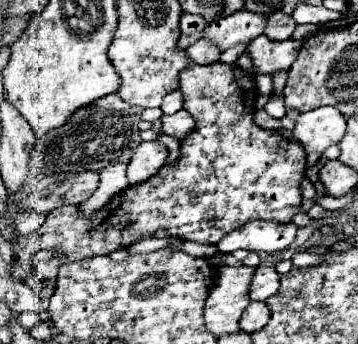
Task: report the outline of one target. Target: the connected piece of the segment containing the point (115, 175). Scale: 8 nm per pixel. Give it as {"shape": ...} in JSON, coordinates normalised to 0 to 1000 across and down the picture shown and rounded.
{"shape":[[[310,471],[299,477],[282,500],[282,535],[277,547],[265,552],[265,564],[237,581],[226,593],[226,605],[237,610],[237,622],[254,622],[260,610],[277,610],[282,593],[293,593],[304,576],[316,576],[321,564],[338,558],[338,547],[355,547],[360,529],[355,529],[355,512],[349,512],[349,477],[344,471]]]}

